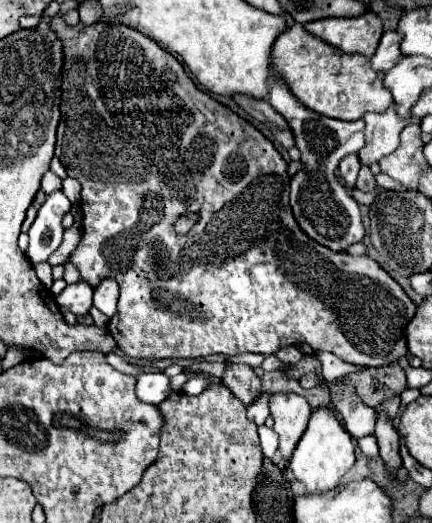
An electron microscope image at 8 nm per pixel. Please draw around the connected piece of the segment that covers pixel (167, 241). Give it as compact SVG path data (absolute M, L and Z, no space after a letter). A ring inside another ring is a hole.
M53 17L51 27L65 43L65 65L63 65L63 85L61 85L61 121L57 129L57 145L55 155L67 169L67 175L77 179L83 187L81 191L81 213L83 213L83 237L71 261L81 271L81 279L89 285L97 287L103 279L115 279L119 283L119 305L117 313L107 323L109 333L113 335L117 347L137 359L179 359L179 357L207 357L213 353L237 355L237 353L261 353L271 355L281 347L307 343L313 351L329 351L337 355L341 361L363 365L363 367L385 367L397 363L401 357L409 353L405 327L415 315L413 301L405 295L405 291L367 255L353 257L349 253L331 251L317 241L309 239L297 221L293 219L293 211L289 211L289 173L287 161L279 155L275 145L249 121L239 117L229 107L215 101L209 93L201 91L193 79L185 73L183 65L165 49L161 49L155 41L141 35L139 31L125 25L105 25L97 21L91 27L71 27L58 18ZM197 211L199 221L189 231L189 235L175 235L173 223L181 213Z

